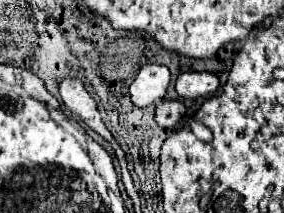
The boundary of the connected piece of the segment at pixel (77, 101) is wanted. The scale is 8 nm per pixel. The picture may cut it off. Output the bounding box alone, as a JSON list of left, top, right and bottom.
[59,78,131,186]

